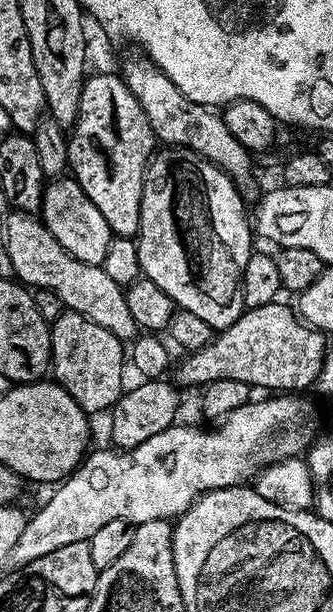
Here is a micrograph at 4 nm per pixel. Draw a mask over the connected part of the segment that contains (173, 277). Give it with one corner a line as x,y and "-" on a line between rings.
173,146
155,151
142,179
140,226
136,237
141,275
156,282
156,286
160,286
160,290
164,290
164,294
168,294
181,311
196,314
196,318
208,322
211,330
232,326
232,322
239,320
244,311
239,299
240,285
242,271
252,255
252,224
248,212
246,216
246,204
234,184
237,183
228,173
221,172
212,162
197,156
191,148

